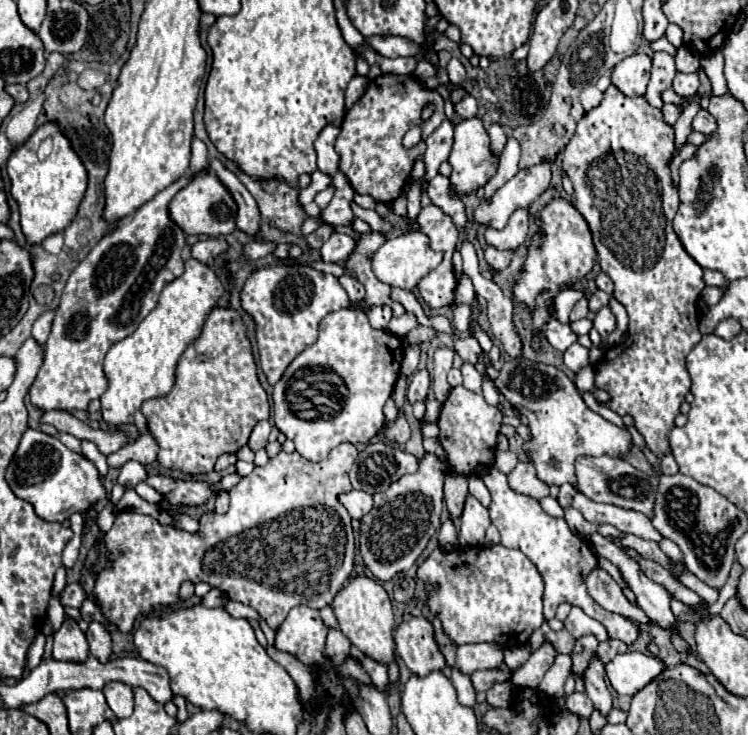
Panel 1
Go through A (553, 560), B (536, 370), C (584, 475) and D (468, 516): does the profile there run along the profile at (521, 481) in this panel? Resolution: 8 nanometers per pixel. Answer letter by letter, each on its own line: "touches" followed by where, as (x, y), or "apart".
A: touches (519, 492)
B: touches (537, 474)
C: apart
D: apart

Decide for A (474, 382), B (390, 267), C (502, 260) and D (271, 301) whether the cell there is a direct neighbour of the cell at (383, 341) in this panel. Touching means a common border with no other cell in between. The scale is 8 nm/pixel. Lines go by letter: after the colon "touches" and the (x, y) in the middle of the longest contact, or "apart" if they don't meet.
A: apart
B: apart
C: apart
D: touches (311, 344)

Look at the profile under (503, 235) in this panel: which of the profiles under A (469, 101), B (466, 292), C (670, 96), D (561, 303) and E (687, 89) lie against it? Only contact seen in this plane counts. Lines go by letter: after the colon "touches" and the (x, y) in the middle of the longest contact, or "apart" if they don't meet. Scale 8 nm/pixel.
A: apart
B: apart
C: apart
D: apart
E: apart

